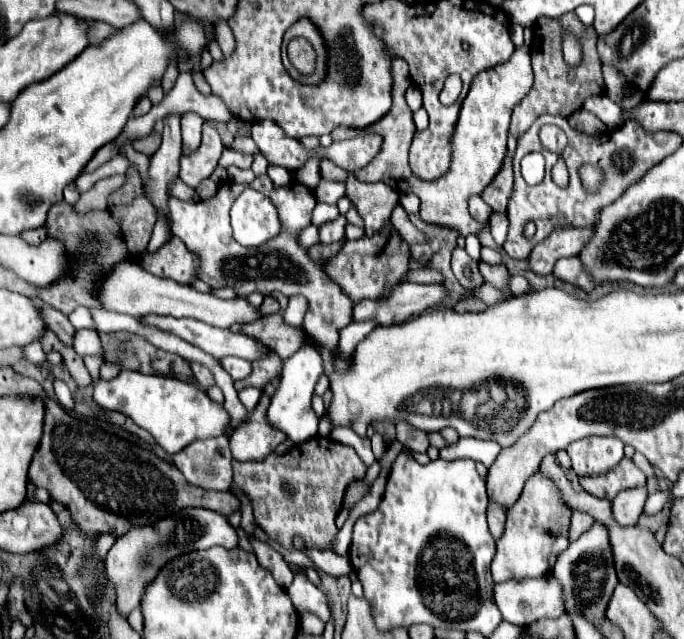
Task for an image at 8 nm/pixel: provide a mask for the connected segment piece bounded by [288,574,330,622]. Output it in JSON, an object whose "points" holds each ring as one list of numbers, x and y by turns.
{"points":[[296,574,294,576,294,582,292,586,288,588,288,596,294,604,294,608,302,614,302,612,312,612,316,614,322,622,328,622,330,620,330,608,328,608,328,602,326,602,326,596,324,592,314,586,306,574]]}

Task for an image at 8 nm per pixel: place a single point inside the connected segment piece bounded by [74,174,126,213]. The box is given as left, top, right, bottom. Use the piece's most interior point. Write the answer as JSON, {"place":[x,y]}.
{"place":[95,198]}

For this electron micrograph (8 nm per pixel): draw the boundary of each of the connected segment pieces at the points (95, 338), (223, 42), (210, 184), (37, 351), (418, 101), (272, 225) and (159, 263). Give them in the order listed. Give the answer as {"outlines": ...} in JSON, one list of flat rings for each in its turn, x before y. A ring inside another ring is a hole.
{"outlines":[[[78,330,74,334,74,350,80,354,80,356,86,356,86,354,104,354,104,346,100,342,100,336,96,330]],[[218,20,214,24,214,30,216,30,216,40,224,52,224,56,230,56,232,50,234,50,234,36,232,36,232,30,226,20]],[[210,178,204,179,196,189,201,200,207,200,216,194,218,185]],[[38,342,26,344,26,346,22,348,22,352,24,352,24,358,26,358,28,362,32,362,32,364,42,364,44,358,46,358,46,354,44,354,44,350,42,350,42,346,40,346]],[[410,86,410,88,406,90,406,102,408,102,410,110,416,112,416,110,422,106,422,92,420,92,420,88]],[[250,186,234,200,230,220,236,242,248,248,262,246,282,232,282,222,272,200]],[[172,236,156,252,148,252,148,250,140,252,138,262,150,274,160,278,172,278,180,284,188,284,196,276,196,270,198,270,196,256,190,254,184,242,176,236]]]}

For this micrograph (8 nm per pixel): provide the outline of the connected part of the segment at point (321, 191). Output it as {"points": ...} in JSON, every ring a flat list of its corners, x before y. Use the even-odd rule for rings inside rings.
{"points":[[320,180,320,184,314,188,314,196,316,196,318,202,336,204,338,198,344,196,344,184,340,184,340,182,324,182,324,180]]}

